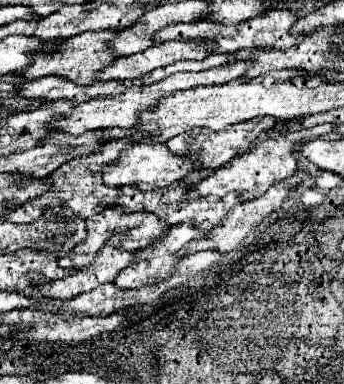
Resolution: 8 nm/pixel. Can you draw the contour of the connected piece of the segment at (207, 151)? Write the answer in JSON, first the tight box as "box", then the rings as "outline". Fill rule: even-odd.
{"box":[164,117,276,169],"outline":[[[256,117],[256,119],[248,119],[244,123],[238,123],[238,125],[228,125],[222,131],[194,127],[182,135],[168,139],[168,143],[164,143],[164,145],[176,155],[192,155],[192,159],[196,159],[196,163],[200,163],[200,169],[218,169],[224,163],[228,163],[232,157],[236,157],[238,153],[246,151],[258,135],[266,133],[274,125],[276,125],[276,119],[272,119],[272,117]]]}

